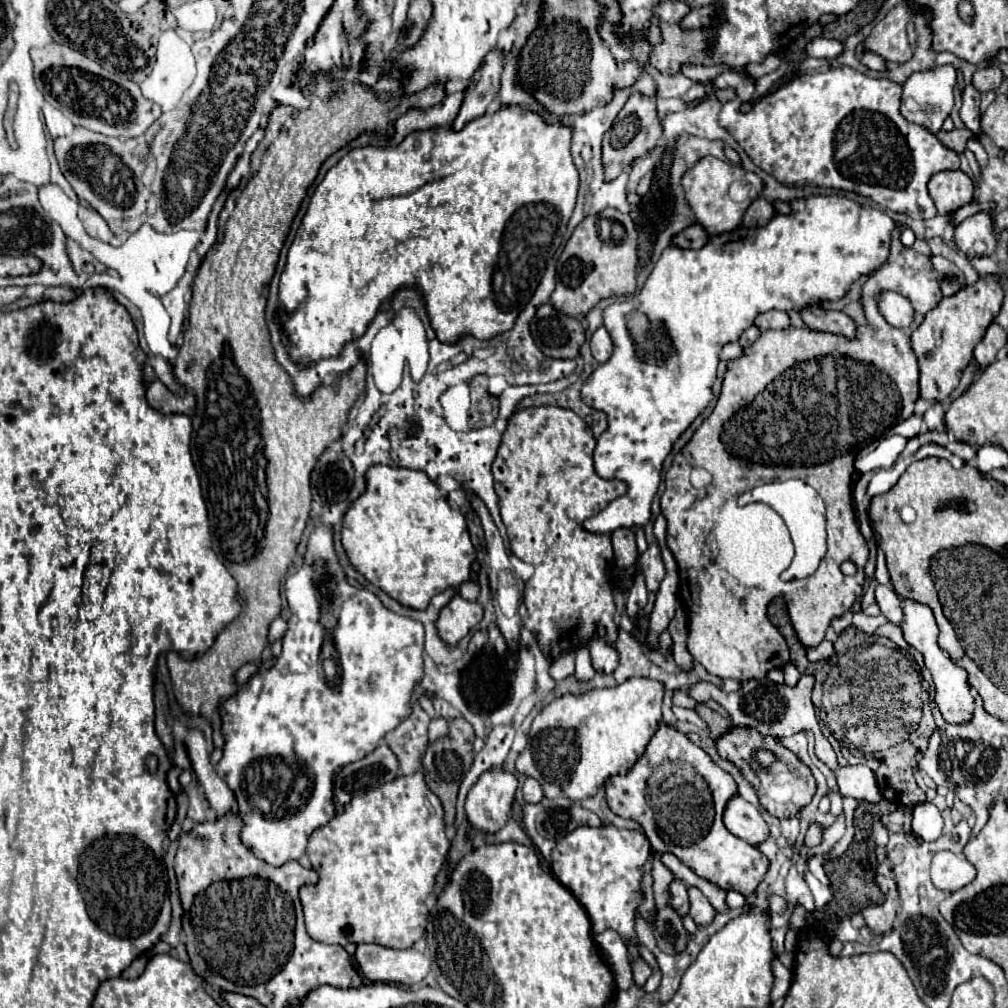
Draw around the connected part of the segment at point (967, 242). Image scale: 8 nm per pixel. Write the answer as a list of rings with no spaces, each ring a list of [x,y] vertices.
[[[976,213],[976,215],[964,219],[960,225],[956,225],[954,241],[956,241],[956,247],[970,257],[976,255],[974,243],[984,241],[988,245],[988,255],[992,255],[996,249],[996,235],[994,235],[992,217],[988,213]]]

